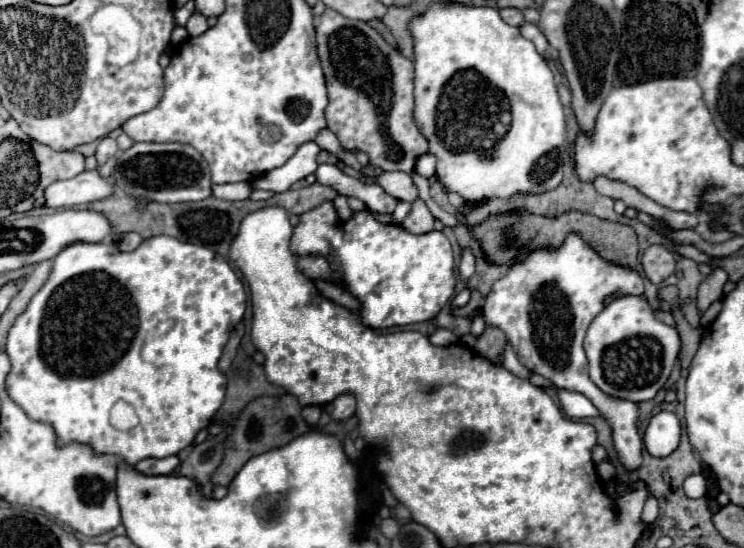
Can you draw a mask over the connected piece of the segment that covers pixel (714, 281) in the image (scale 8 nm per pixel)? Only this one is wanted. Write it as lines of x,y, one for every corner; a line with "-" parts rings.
713,269
705,281
699,285
699,295
697,295
697,307
705,311
713,301
723,297
723,285
727,283
727,273
723,269

